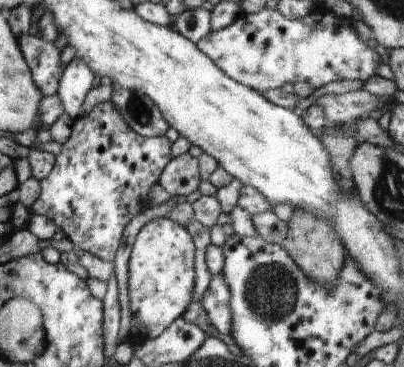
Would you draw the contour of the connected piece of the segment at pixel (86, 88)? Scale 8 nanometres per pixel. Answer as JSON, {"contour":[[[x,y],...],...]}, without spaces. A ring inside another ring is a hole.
{"contour":[[[73,58],[66,65],[57,97],[61,99],[64,112],[72,120],[81,116],[81,105],[85,101],[85,95],[91,91],[93,81],[95,81],[93,71],[81,59]]]}

